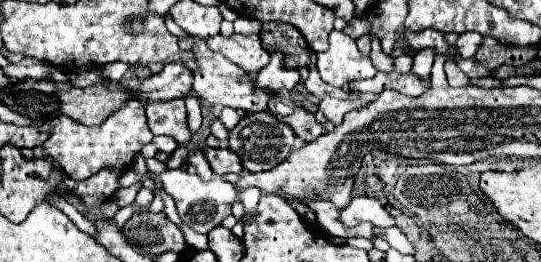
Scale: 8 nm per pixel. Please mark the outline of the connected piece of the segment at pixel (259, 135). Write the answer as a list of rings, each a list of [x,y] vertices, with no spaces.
[[[267,111],[243,115],[239,119],[239,123],[229,131],[229,149],[239,155],[243,167],[251,173],[267,171],[267,169],[275,167],[277,163],[285,161],[291,151],[293,141],[295,141],[293,129],[287,123],[281,123],[275,117],[271,117]]]

